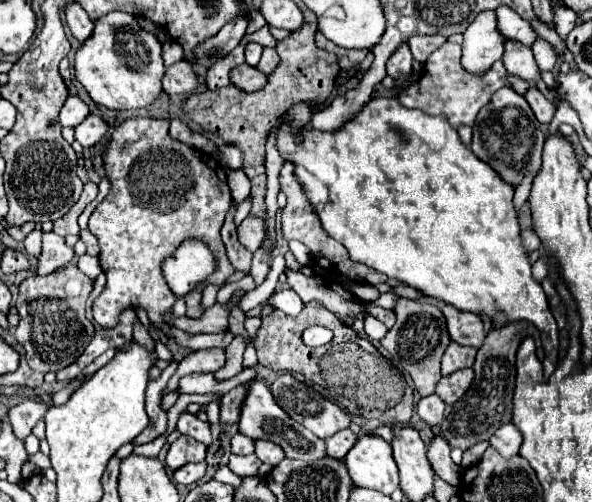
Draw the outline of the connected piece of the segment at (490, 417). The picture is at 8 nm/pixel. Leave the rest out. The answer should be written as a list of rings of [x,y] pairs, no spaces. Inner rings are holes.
[[[511,322],[503,330],[495,330],[485,336],[483,346],[477,350],[477,358],[473,364],[475,378],[467,394],[463,394],[463,398],[459,398],[459,402],[453,404],[451,414],[439,424],[441,436],[449,442],[451,448],[467,450],[481,440],[489,440],[499,426],[511,422],[515,388],[515,352],[523,338],[539,338],[539,330],[535,330],[535,326],[529,326],[527,330],[527,326],[529,322]]]

